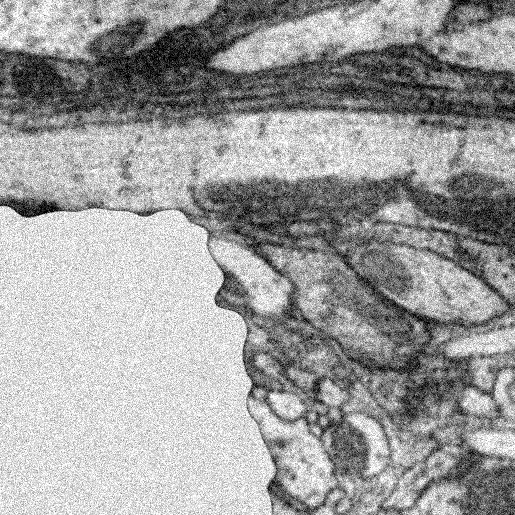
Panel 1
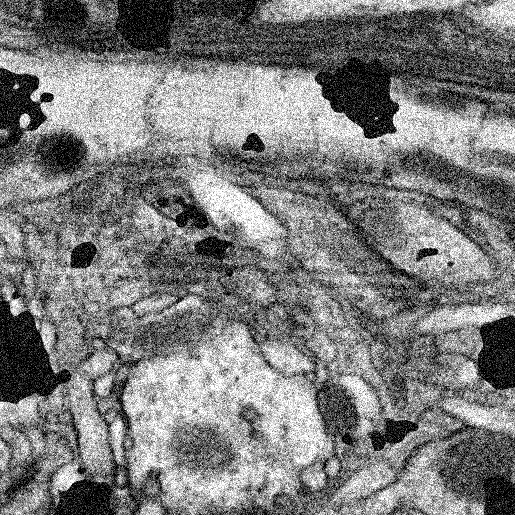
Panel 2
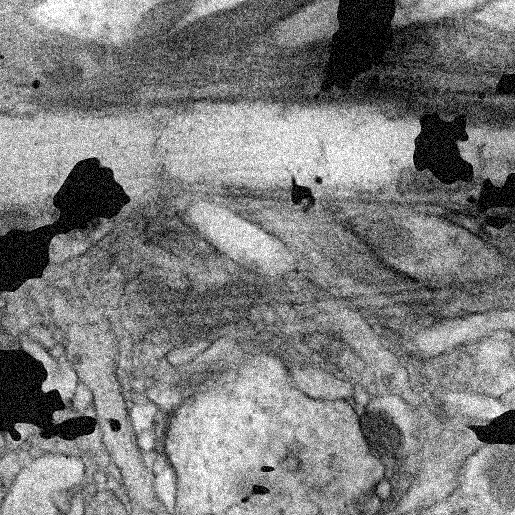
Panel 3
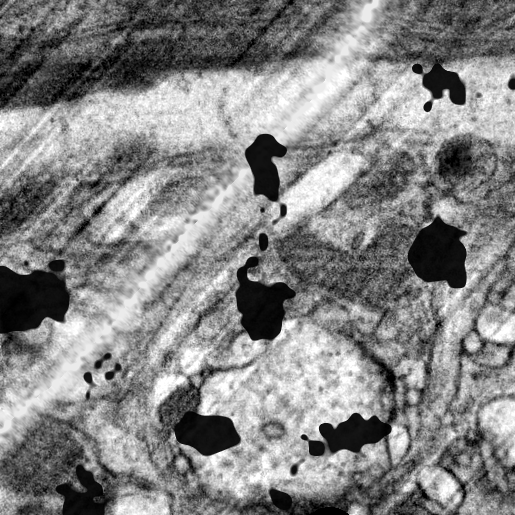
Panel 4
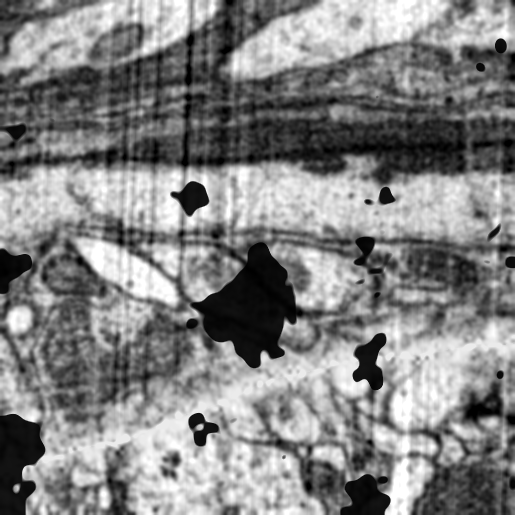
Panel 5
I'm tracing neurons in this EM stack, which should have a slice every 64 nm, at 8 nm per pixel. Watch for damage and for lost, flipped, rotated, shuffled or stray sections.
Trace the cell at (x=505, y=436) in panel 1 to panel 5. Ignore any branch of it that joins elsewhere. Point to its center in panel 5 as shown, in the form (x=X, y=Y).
(x=379, y=434)

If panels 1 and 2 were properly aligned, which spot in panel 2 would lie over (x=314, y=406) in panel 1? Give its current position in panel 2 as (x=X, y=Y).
(x=312, y=365)

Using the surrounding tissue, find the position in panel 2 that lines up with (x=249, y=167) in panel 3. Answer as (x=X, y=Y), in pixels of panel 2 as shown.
(x=240, y=130)

